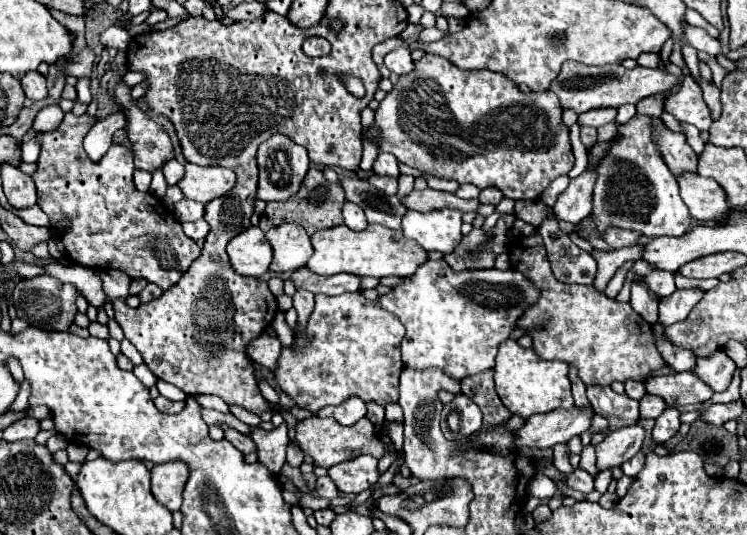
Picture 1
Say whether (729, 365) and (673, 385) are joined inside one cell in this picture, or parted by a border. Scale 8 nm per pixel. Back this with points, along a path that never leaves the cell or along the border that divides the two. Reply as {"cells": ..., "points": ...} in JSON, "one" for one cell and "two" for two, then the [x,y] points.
{"cells":"two","points":[[694,371],[694,373],[697,374],[699,378],[703,379],[703,382],[705,382],[707,386],[710,386],[713,389],[714,393]]}

